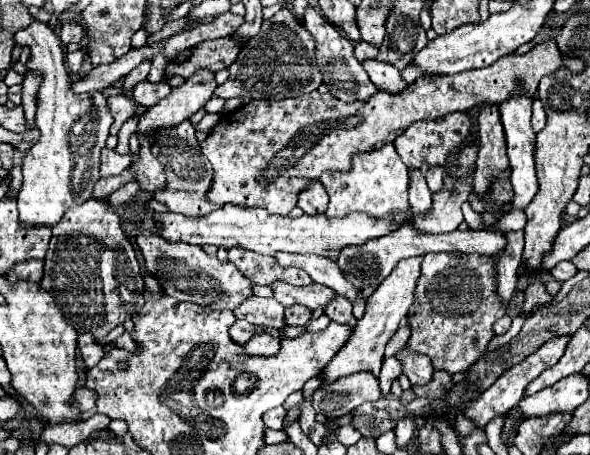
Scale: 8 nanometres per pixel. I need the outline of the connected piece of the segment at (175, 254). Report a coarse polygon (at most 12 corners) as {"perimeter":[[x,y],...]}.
{"perimeter":[[135,232],[145,268],[179,302],[233,310],[253,284],[199,246]]}

